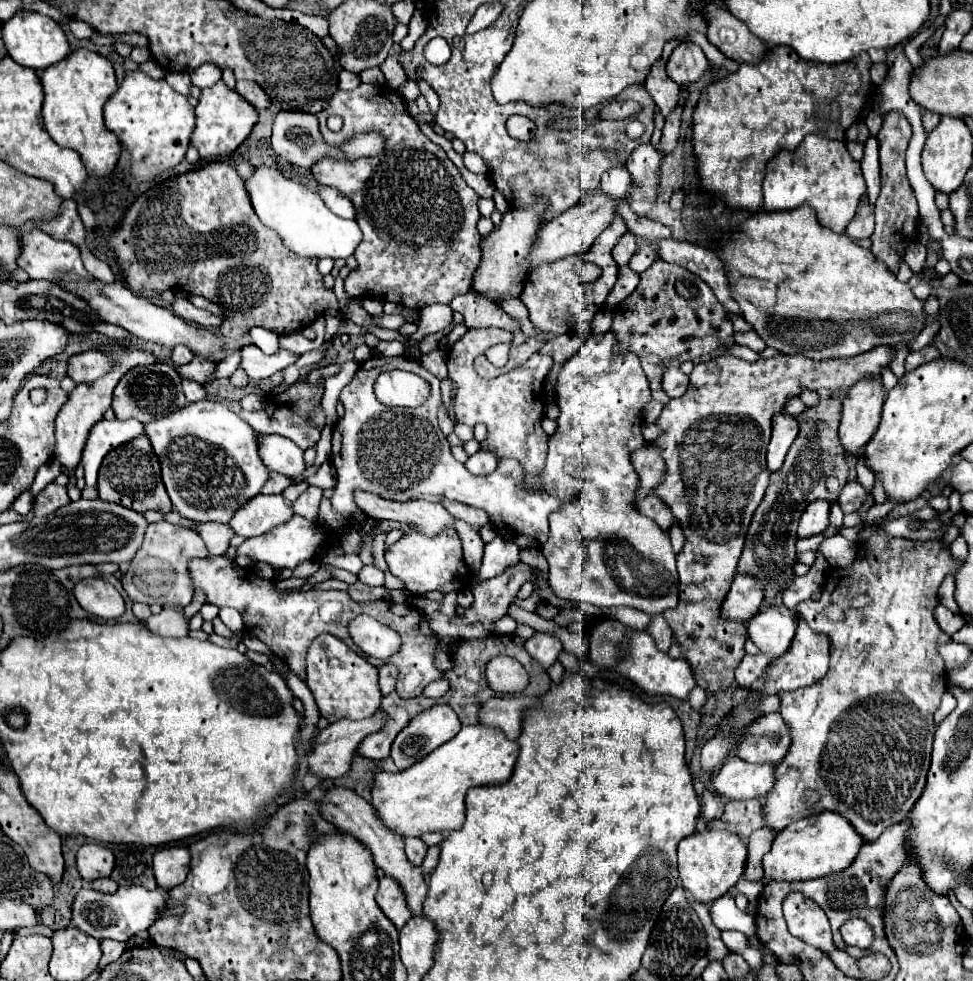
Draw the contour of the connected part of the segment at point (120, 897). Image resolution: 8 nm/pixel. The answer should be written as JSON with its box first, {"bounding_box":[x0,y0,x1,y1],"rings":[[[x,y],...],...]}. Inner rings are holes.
{"bounding_box":[72,886,168,942],"rings":[[[84,886],[72,902],[72,924],[78,930],[82,930],[98,940],[110,938],[110,940],[126,942],[132,934],[138,934],[152,926],[152,906],[154,906],[154,910],[164,908],[166,892],[168,892],[166,888],[156,888],[152,892],[142,886],[126,886],[126,888],[118,888],[116,894],[102,894],[102,892],[96,892],[96,890]]]}

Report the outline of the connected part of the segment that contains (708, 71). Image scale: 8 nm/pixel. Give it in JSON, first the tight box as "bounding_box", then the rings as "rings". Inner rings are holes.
{"bounding_box":[666,44,720,86],"rings":[[[680,44],[674,48],[668,64],[666,64],[668,78],[674,80],[678,86],[690,86],[702,78],[720,80],[720,72],[714,72],[696,44]]]}

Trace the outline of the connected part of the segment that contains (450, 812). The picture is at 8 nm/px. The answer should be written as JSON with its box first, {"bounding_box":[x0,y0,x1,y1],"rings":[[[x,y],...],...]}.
{"bounding_box":[370,722,518,838],"rings":[[[480,722],[474,726],[462,726],[454,740],[434,750],[434,754],[418,762],[418,766],[410,766],[410,770],[396,774],[378,772],[370,802],[374,804],[382,822],[404,838],[420,836],[424,832],[458,830],[460,822],[464,822],[466,792],[474,786],[504,784],[514,772],[518,754],[518,742],[510,740],[500,728]]]}

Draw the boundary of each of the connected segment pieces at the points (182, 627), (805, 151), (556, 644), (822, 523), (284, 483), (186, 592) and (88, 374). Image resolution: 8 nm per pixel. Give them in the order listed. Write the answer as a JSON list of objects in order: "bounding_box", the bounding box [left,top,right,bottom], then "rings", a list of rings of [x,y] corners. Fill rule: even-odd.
[{"bounding_box":[144,608,188,638],"rings":[[[164,608],[160,614],[150,616],[144,624],[156,636],[182,638],[188,634],[188,622],[186,622],[184,614],[174,610],[174,608]]]},{"bounding_box":[764,134,866,234],"rings":[[[816,134],[806,136],[794,152],[780,150],[766,170],[764,178],[764,210],[792,210],[798,206],[810,206],[816,210],[818,222],[836,234],[842,234],[846,224],[856,216],[858,206],[866,196],[866,184],[856,162],[844,142],[822,138]]]},{"bounding_box":[526,632,562,670],"rings":[[[536,632],[532,638],[526,640],[526,652],[532,656],[532,660],[536,660],[544,670],[548,670],[560,656],[562,652],[562,644],[558,638],[554,638],[552,634],[542,634]]]},{"bounding_box":[798,500,830,538],"rings":[[[814,500],[810,506],[806,506],[798,524],[798,538],[812,538],[822,534],[828,526],[828,514],[830,504],[826,500]]]},{"bounding_box":[261,471,291,494],"rings":[[[270,471],[270,478],[261,490],[263,494],[281,494],[282,491],[291,485],[291,480],[277,472]]]},{"bounding_box":[122,522,208,608],"rings":[[[168,522],[150,524],[146,530],[146,538],[142,548],[138,550],[134,562],[130,562],[128,572],[122,576],[122,586],[132,602],[160,602],[164,606],[184,608],[190,604],[194,588],[190,586],[188,562],[192,558],[206,558],[208,550],[198,532],[172,526]],[[142,588],[142,590],[140,590]]]},{"bounding_box":[68,350,114,384],"rings":[[[100,350],[80,352],[68,360],[68,376],[78,384],[94,382],[104,374],[108,374],[112,368],[114,368],[114,360]]]}]

